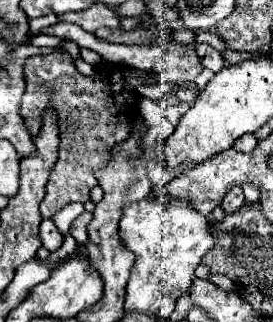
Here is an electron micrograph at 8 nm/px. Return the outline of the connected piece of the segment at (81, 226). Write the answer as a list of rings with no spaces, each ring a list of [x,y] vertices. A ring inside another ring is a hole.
[[[83,211],[83,213],[73,221],[73,225],[71,225],[71,229],[69,229],[69,233],[75,237],[75,241],[77,241],[79,245],[85,245],[85,243],[87,243],[87,225],[91,223],[91,219],[93,219],[93,213]]]

